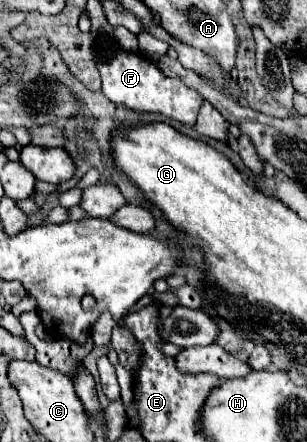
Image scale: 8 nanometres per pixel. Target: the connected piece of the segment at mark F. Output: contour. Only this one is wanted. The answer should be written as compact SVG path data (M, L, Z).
M116 53L108 55L102 63L98 63L98 71L102 75L102 93L118 105L126 105L128 109L142 111L142 113L160 113L170 119L176 119L184 125L194 125L202 95L186 87L180 79L166 77L152 61L148 61L140 53Z

